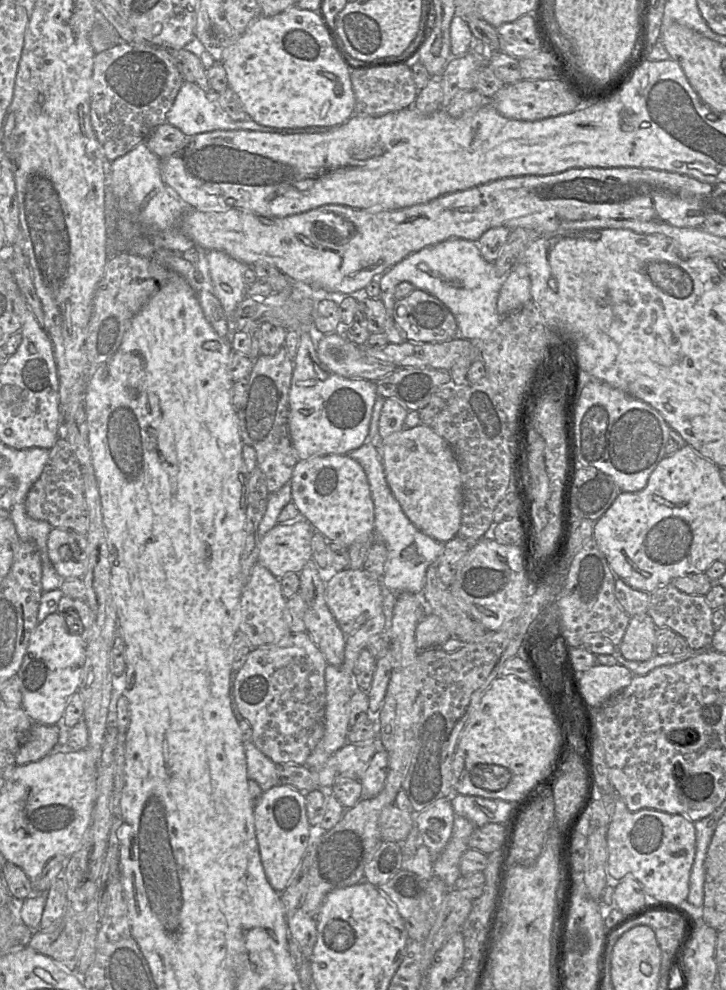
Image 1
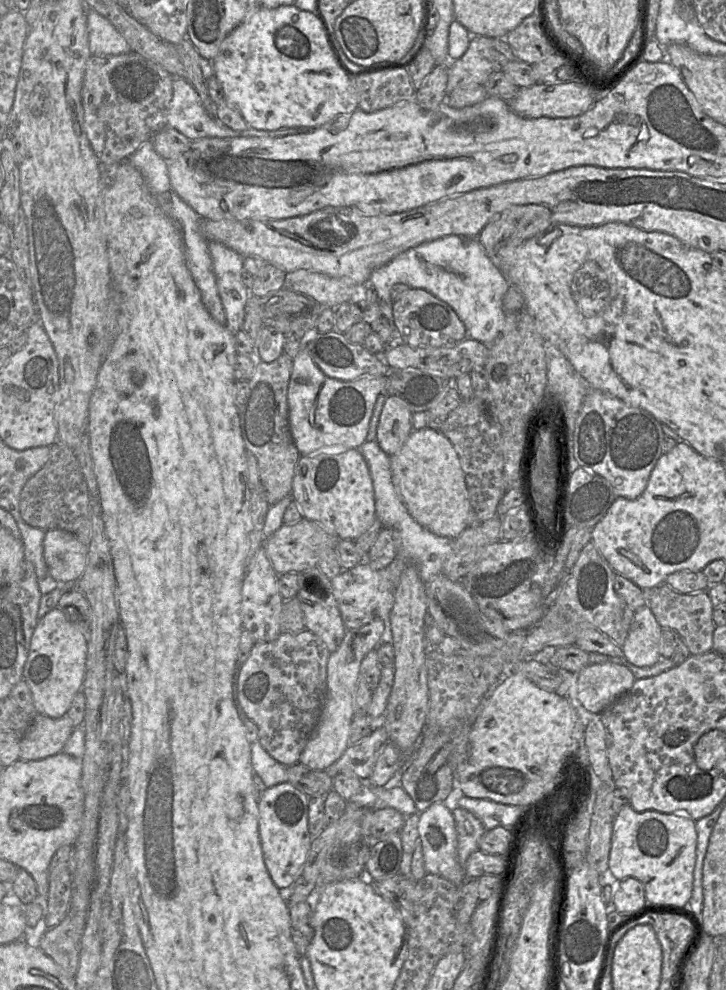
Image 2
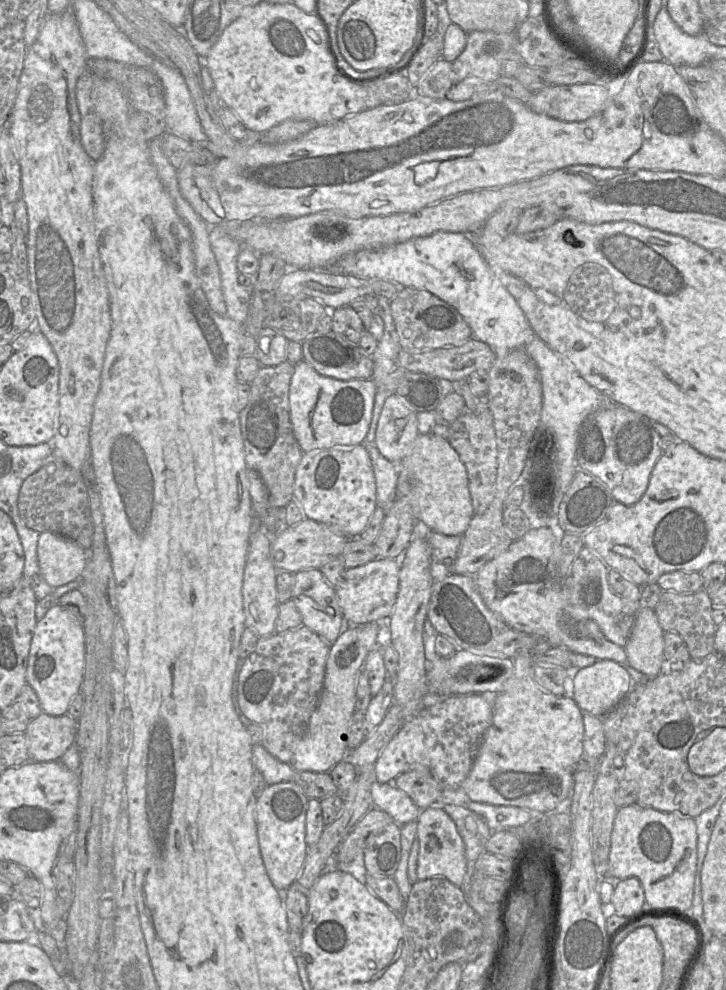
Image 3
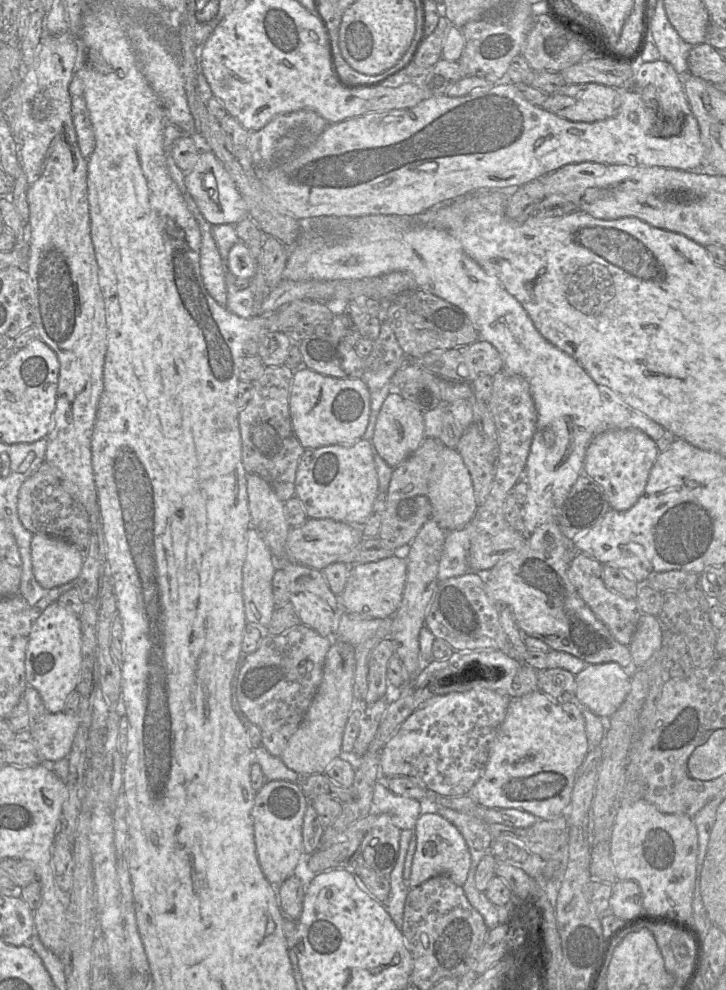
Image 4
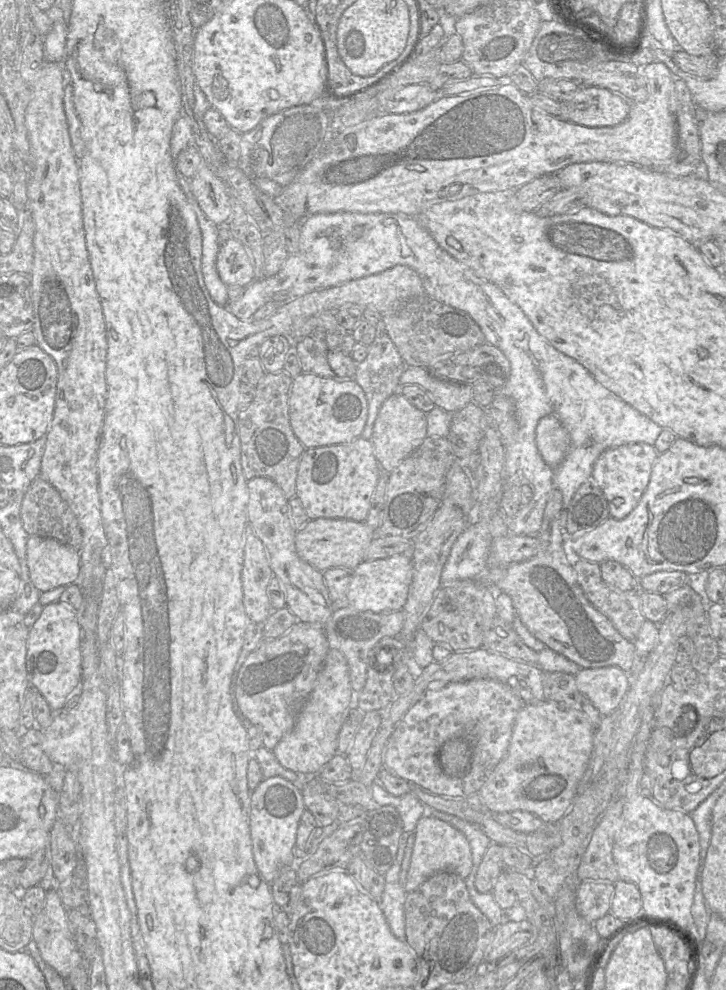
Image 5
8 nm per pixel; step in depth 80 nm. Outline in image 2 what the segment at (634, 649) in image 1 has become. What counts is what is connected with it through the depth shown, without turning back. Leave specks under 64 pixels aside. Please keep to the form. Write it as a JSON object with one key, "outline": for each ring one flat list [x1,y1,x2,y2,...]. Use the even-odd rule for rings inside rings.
{"outline":[[647,604,637,609,622,646,624,657,637,667,649,667,657,663,661,658,662,629]]}

